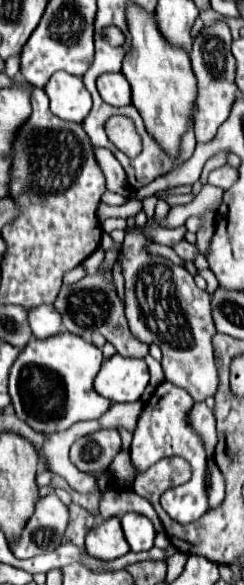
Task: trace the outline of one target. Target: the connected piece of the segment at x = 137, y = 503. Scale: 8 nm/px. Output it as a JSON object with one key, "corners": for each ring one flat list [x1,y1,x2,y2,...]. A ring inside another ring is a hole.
{"corners":[[107,491,103,493,101,497,101,519,111,519,111,517,121,517,129,513,129,511,135,511,145,517,151,519,151,523,155,525,155,531,163,531,163,525,155,513,155,509,143,499,139,497,137,493,125,493,125,491]]}

